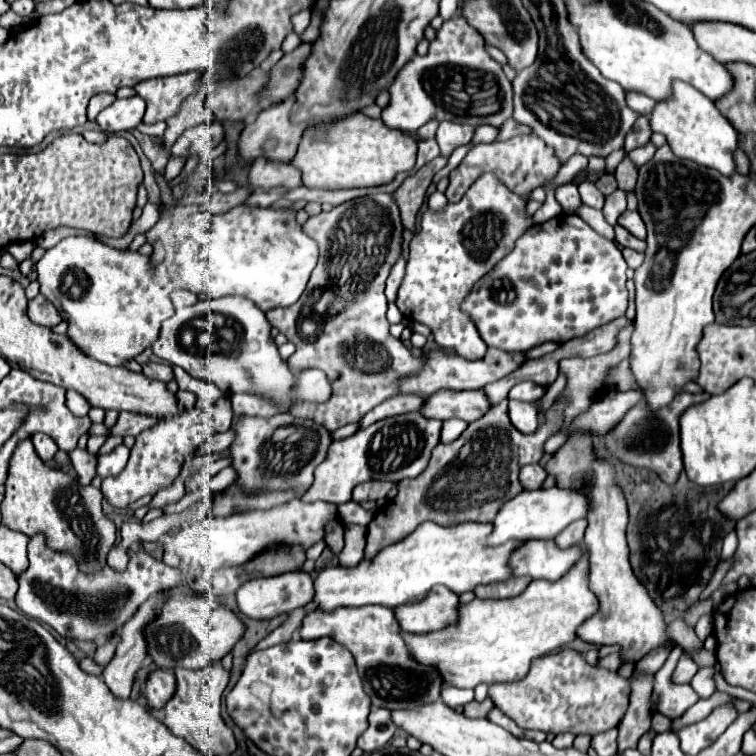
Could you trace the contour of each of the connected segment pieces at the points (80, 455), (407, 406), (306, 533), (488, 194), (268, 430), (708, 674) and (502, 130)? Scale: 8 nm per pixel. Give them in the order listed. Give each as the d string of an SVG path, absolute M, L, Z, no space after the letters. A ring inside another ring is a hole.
M74 449L70 451L70 461L78 473L78 483L90 485L92 477L96 475L96 457L90 455L86 449Z
M402 393L402 395L390 397L388 401L380 403L378 407L374 407L368 415L364 415L358 421L358 425L360 425L360 429L366 429L368 425L372 425L372 423L376 423L380 419L402 415L402 413L408 413L408 411L418 411L420 409L420 401L422 401L422 397L414 395L414 393Z
M290 501L288 505L280 505L276 509L264 513L236 513L236 517L206 517L204 521L184 527L178 533L166 535L160 543L166 553L178 555L182 561L198 565L202 569L220 569L242 565L256 553L256 549L264 549L268 541L304 541L304 549L314 545L324 537L324 525L328 517L336 513L336 505L332 503L304 503Z
M484 173L482 177L478 177L458 203L448 203L440 211L426 209L420 219L420 231L416 231L410 241L406 275L398 289L396 299L398 309L406 319L428 325L440 347L454 349L460 357L468 361L478 361L480 357L486 355L488 345L482 341L468 313L462 311L462 303L470 295L476 281L484 277L502 257L506 257L514 249L516 239L522 237L532 225L534 219L526 213L526 201L520 195L512 193L494 173Z
M284 413L280 417L270 419L248 419L234 425L236 441L230 447L232 465L238 469L238 483L244 489L256 489L256 485L264 485L264 489L306 489L314 479L314 469L326 459L328 447L332 443L330 431L314 421L290 417ZM282 429L284 437L276 439L274 433Z
M702 667L690 681L691 687L700 698L709 698L716 692L716 681L714 681L714 667Z
M508 119L506 123L502 123L502 125L498 127L498 137L496 137L496 141L500 141L500 139L510 139L510 137L520 135L520 133L530 133L530 131L526 129L526 125L520 125L520 123Z

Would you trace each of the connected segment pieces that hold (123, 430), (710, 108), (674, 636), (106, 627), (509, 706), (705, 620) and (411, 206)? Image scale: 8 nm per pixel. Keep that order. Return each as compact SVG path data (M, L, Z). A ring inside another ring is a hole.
M120 413L114 427L110 427L110 433L108 437L112 435L118 435L118 437L124 437L124 435L140 435L144 429L152 427L154 421L152 417L140 417L138 413Z
M676 81L672 85L672 91L676 97L672 101L660 101L656 109L652 111L652 131L662 133L668 139L668 145L672 147L672 153L676 157L696 161L698 165L710 167L720 171L722 175L730 177L736 173L736 163L734 163L734 151L738 149L738 133L730 125L730 121L716 109L714 101L704 97L698 89L694 89L688 83Z
M677 619L668 623L668 636L684 649L702 649L703 642L697 637L693 628L688 627L683 621Z
M42 535L30 539L28 561L28 569L24 569L18 577L18 609L28 617L50 625L64 637L86 641L94 641L98 635L108 637L114 633L150 595L168 587L190 587L192 583L182 569L172 569L140 549L130 555L128 569L122 573L116 573L106 565L100 573L84 575L78 571L72 557L48 549Z
M564 649L532 661L532 669L520 681L494 683L488 689L488 697L494 707L514 719L524 729L538 729L544 733L602 733L620 723L628 709L630 683L616 673L590 667L582 653Z
M704 615L704 617L700 617L694 629L696 629L698 637L704 641L704 639L706 639L706 637L712 633L712 619L710 619L710 615Z
M438 157L430 163L426 163L422 169L418 169L410 179L406 179L394 193L396 197L396 203L400 207L400 213L402 213L402 223L406 229L414 231L414 223L416 223L416 213L424 201L424 195L426 195L426 189L428 185L432 183L436 171L440 171L444 165L448 163L448 159L444 157Z

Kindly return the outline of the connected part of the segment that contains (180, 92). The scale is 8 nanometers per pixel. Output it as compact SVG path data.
M182 73L172 77L140 81L134 89L146 101L144 123L152 125L156 121L166 121L174 117L186 97L194 95L202 85L202 73Z

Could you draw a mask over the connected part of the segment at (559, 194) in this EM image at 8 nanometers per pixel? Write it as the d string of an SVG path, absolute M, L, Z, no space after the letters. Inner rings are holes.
M574 183L560 185L556 189L556 199L558 199L558 203L562 205L564 211L574 211L574 209L578 209L582 205L580 195L578 195L578 187Z

